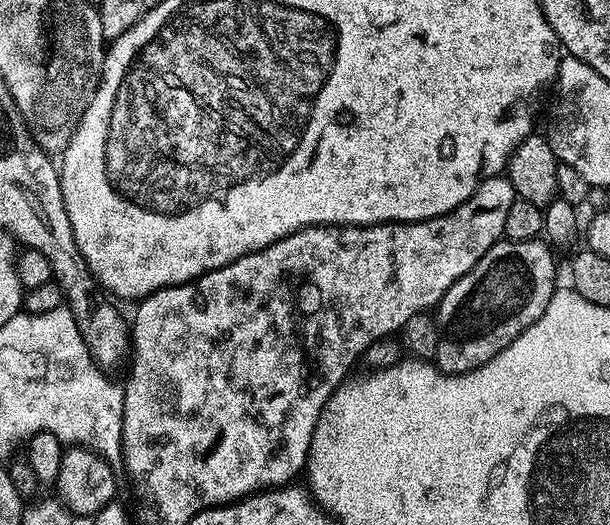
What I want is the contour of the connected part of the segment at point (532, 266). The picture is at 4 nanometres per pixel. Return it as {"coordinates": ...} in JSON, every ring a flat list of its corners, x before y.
{"coordinates":[[502,238,486,254,482,254,480,261,468,271,450,290,440,299,440,303,434,312,437,334,437,352,434,363,440,371,450,376,457,376,463,372,469,372,475,368,481,368,490,358,494,358,522,330,526,330,546,310,552,293,558,287,556,281,556,262,552,258,552,252,547,248,549,245,543,239,534,240,510,240]]}

